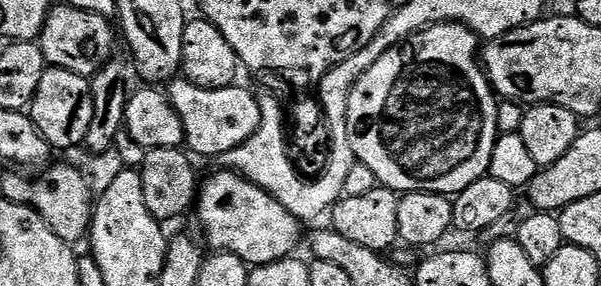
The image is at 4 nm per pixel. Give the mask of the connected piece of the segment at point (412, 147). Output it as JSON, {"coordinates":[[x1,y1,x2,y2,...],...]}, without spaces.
{"coordinates":[[434,23,432,27,417,32,413,37,409,37,403,43,400,43,399,46,389,49,389,53,382,55,380,60,357,81,357,85,347,98,349,145,353,149,356,160,369,165,369,169,373,169,373,177,377,177,379,184,391,191,396,193,428,191,438,195,456,197,467,186,473,185,473,181,484,178,489,172,489,161,493,157,493,145,500,136,497,129,498,108,497,96,481,62,481,40,479,36,474,31,470,31,463,23]]}

